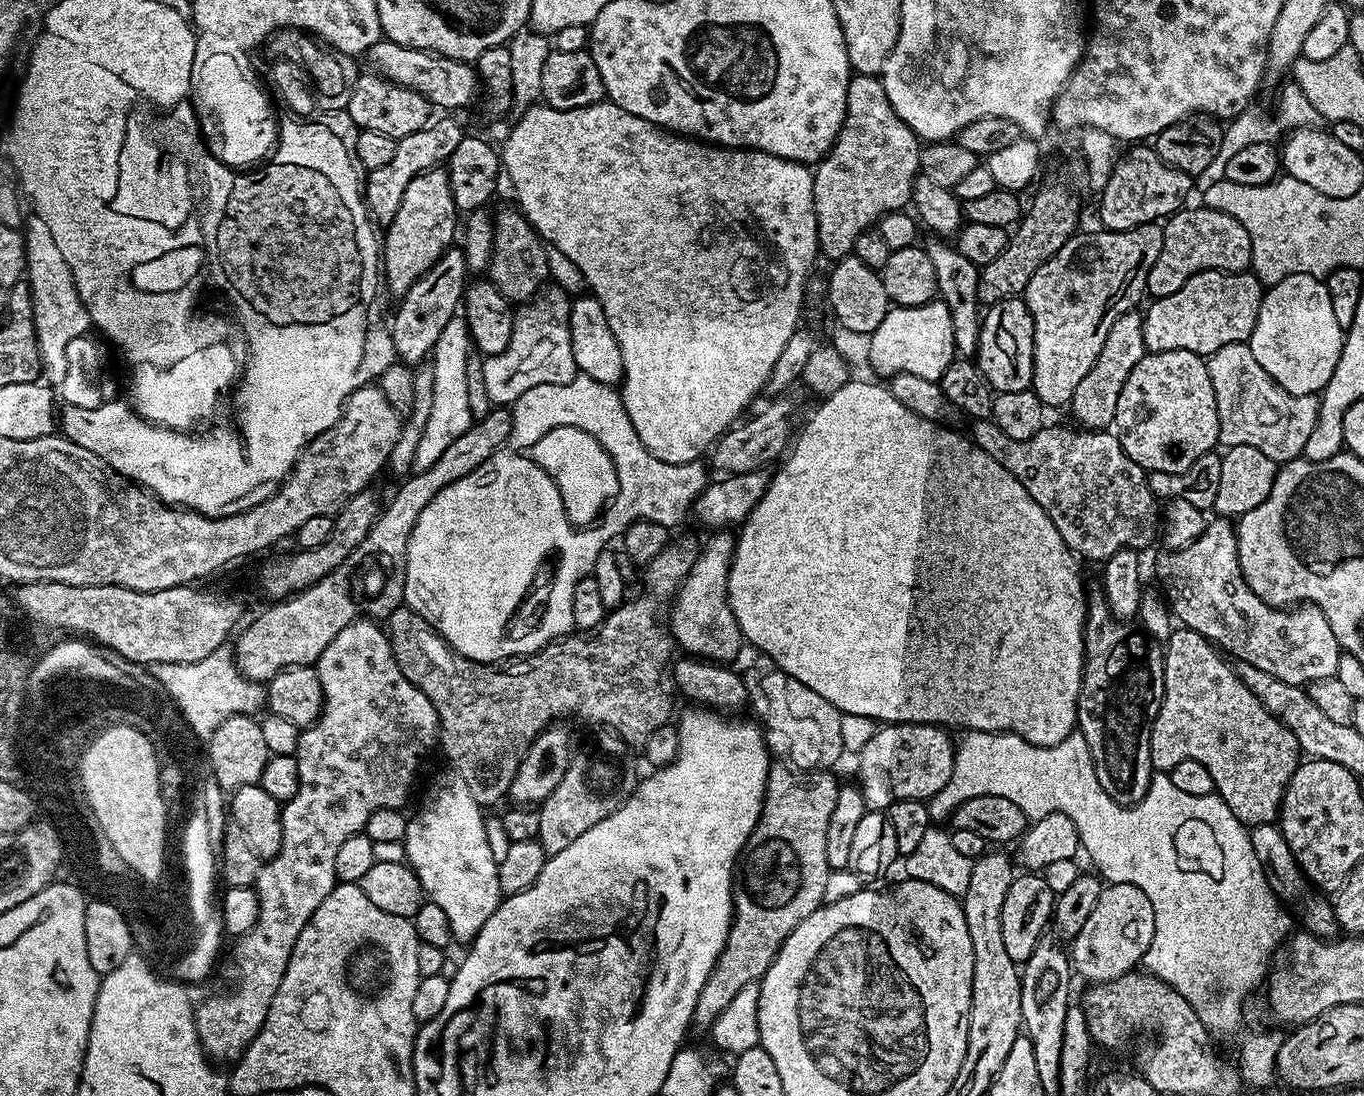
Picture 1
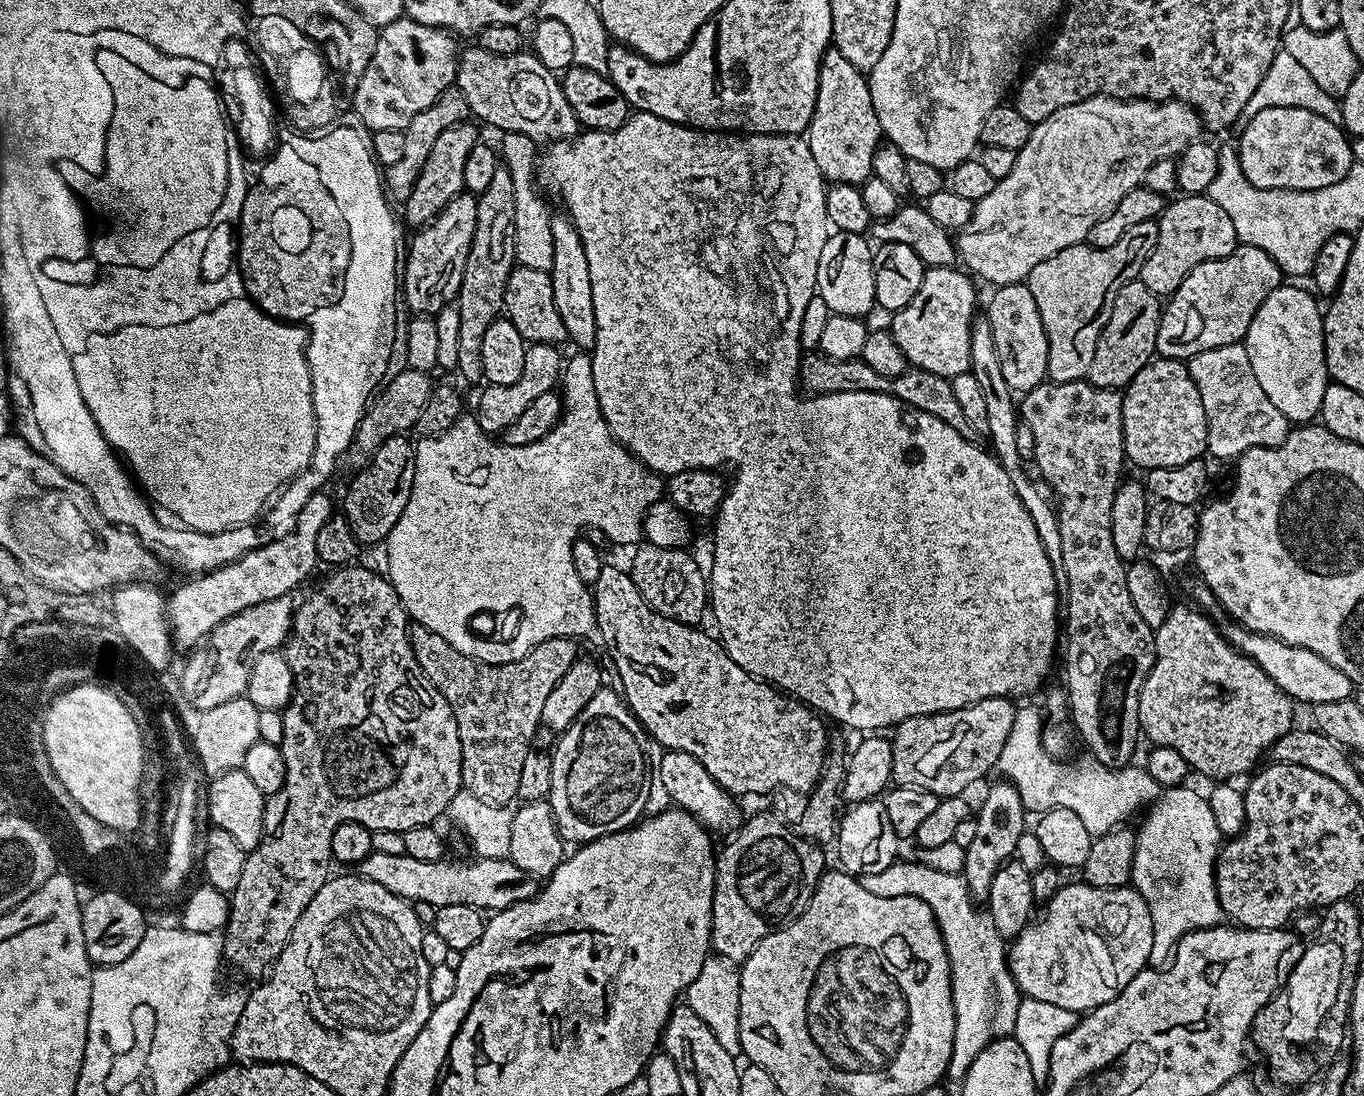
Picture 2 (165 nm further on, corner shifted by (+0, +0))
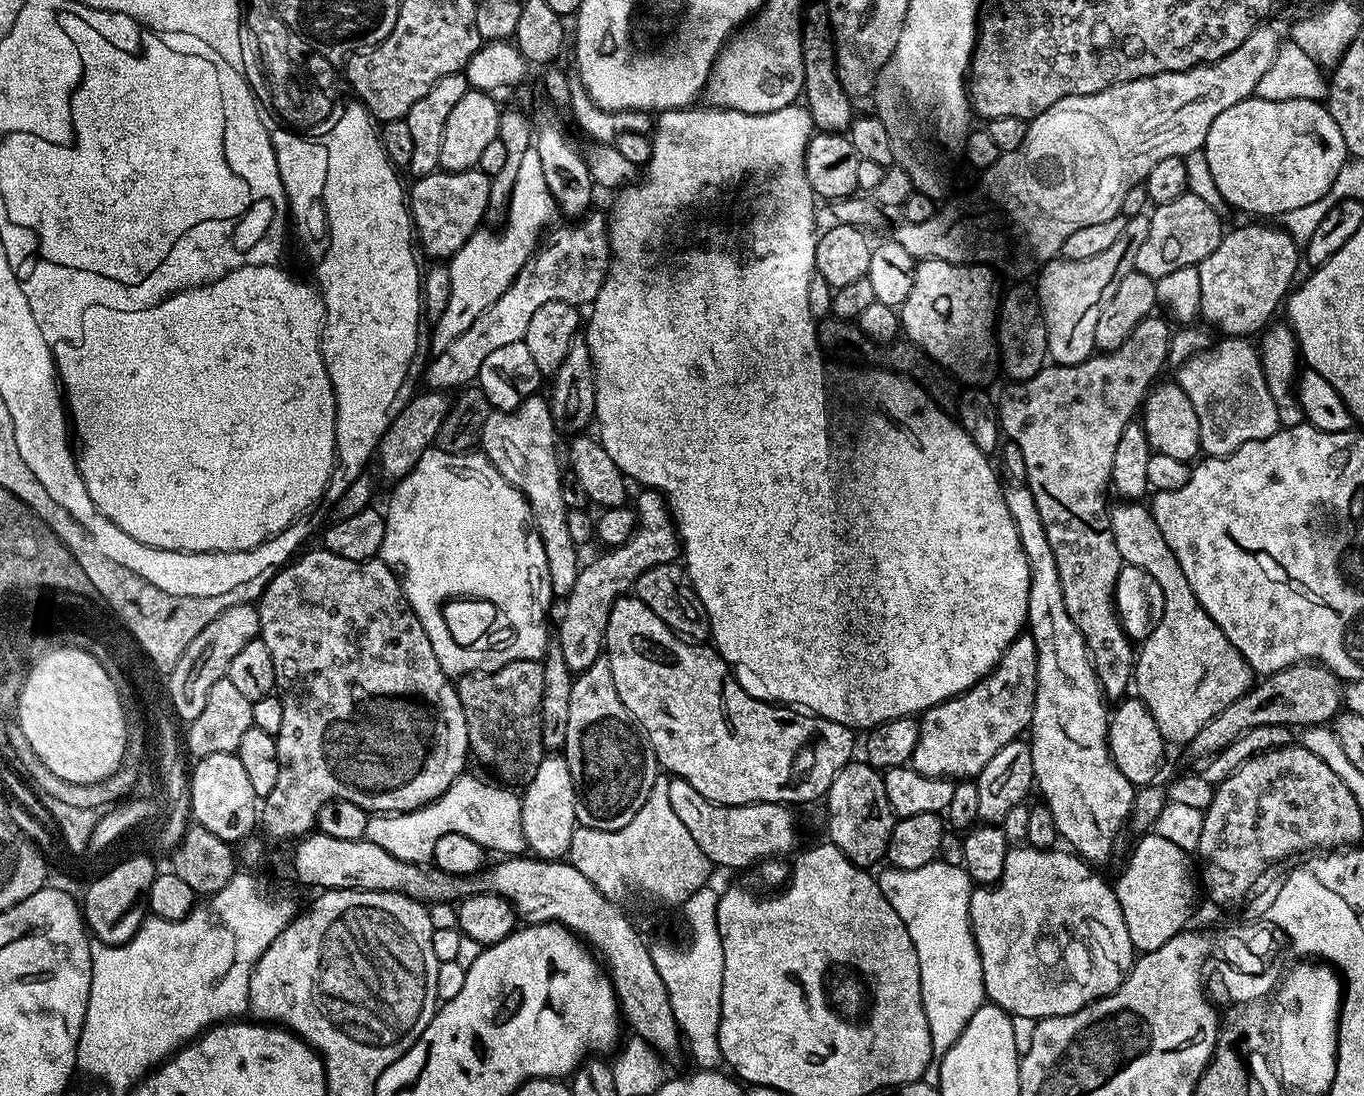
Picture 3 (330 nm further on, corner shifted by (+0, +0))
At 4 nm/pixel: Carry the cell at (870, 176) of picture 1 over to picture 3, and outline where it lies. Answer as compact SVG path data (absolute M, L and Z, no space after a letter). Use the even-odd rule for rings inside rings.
M809 3L800 25L802 34L802 66L804 67L803 103L810 110L813 125L821 133L847 133L854 119L853 97L842 90L836 73L836 42L832 38L832 19L827 3Z

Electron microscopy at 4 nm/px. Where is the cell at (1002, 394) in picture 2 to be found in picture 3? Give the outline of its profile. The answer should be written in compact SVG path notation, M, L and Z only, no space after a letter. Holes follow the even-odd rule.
M1027 483L1007 485L1004 488L1006 510L1010 510L1010 518L1014 518L1014 526L1018 530L1018 538L1022 542L1022 550L1026 554L1030 586L1028 587L1028 618L1027 627L1032 627L1030 638L1036 643L1036 701L1032 707L1032 723L1030 747L1032 749L1032 775L1038 785L1038 792L1044 795L1043 803L1052 812L1052 820L1056 831L1073 844L1071 847L1085 861L1104 860L1112 852L1116 844L1116 835L1124 824L1124 819L1134 812L1134 786L1124 777L1122 770L1112 760L1108 747L1109 713L1104 713L1106 697L1096 676L1096 665L1088 650L1084 636L1074 626L1074 618L1070 618L1070 610L1066 610L1066 602L1062 594L1062 586L1058 578L1058 562L1054 558L1054 550L1050 546L1050 538L1046 538L1046 530L1042 526L1042 514L1038 514L1038 506L1034 502L1034 494L1028 489Z

